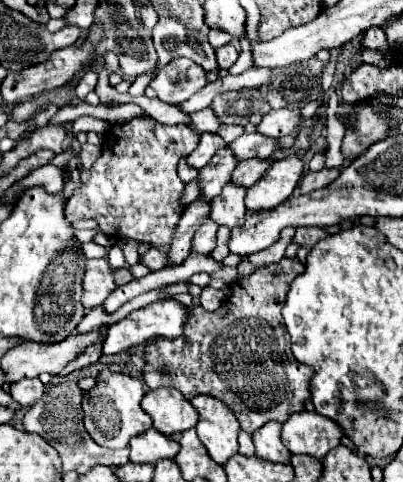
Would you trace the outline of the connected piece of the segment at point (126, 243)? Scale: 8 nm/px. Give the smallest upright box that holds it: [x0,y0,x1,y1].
[118,240,138,266]

